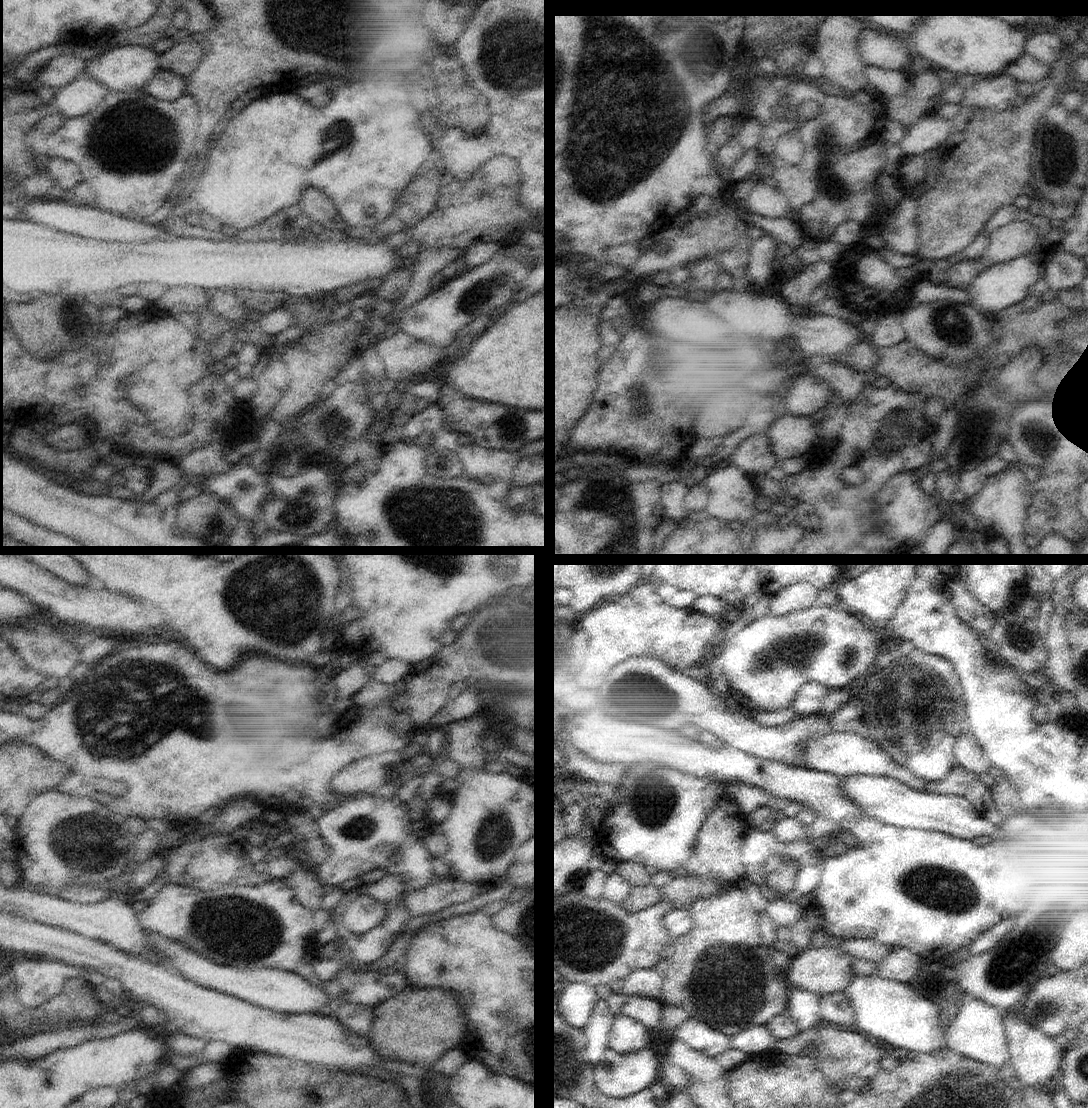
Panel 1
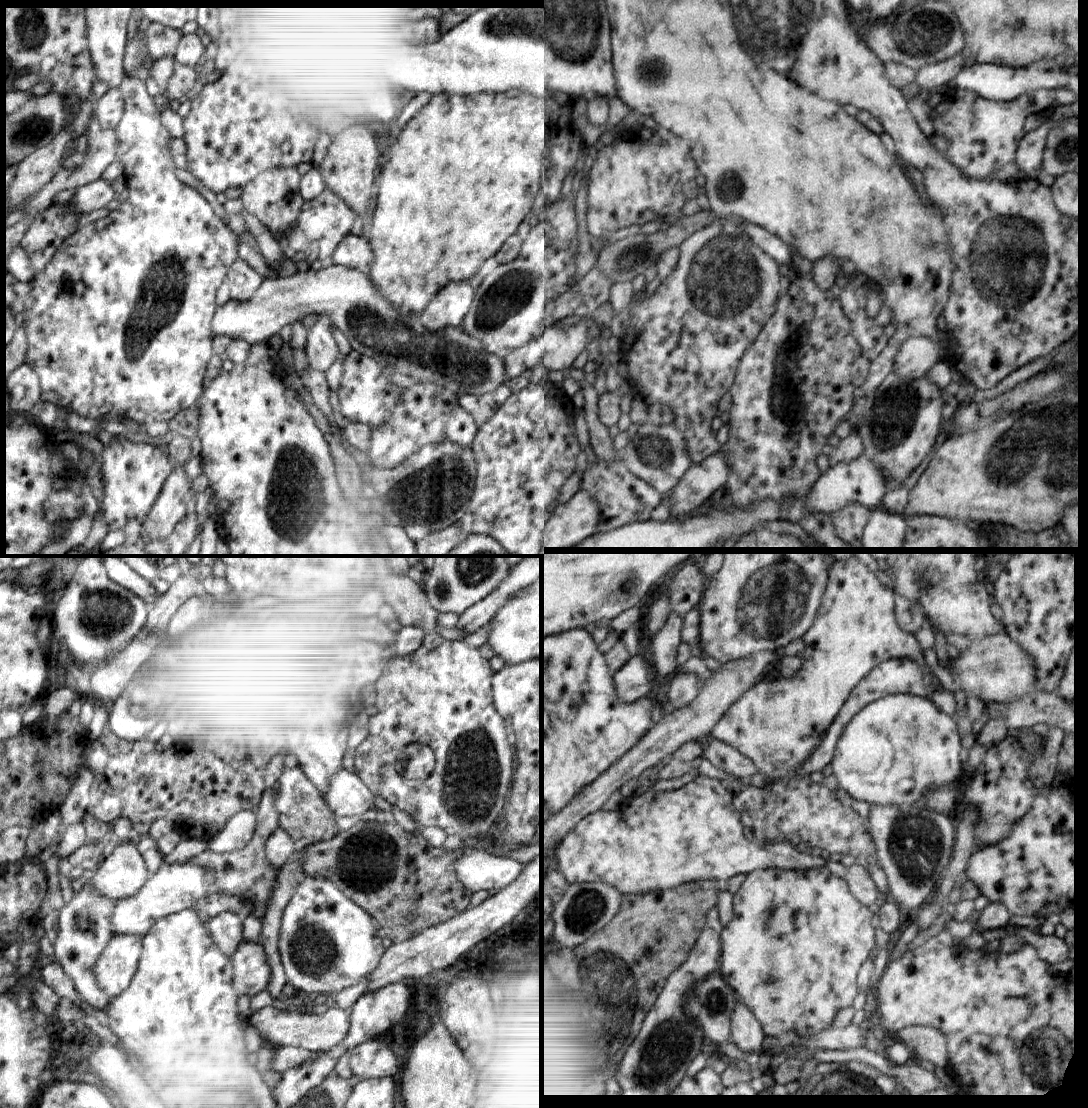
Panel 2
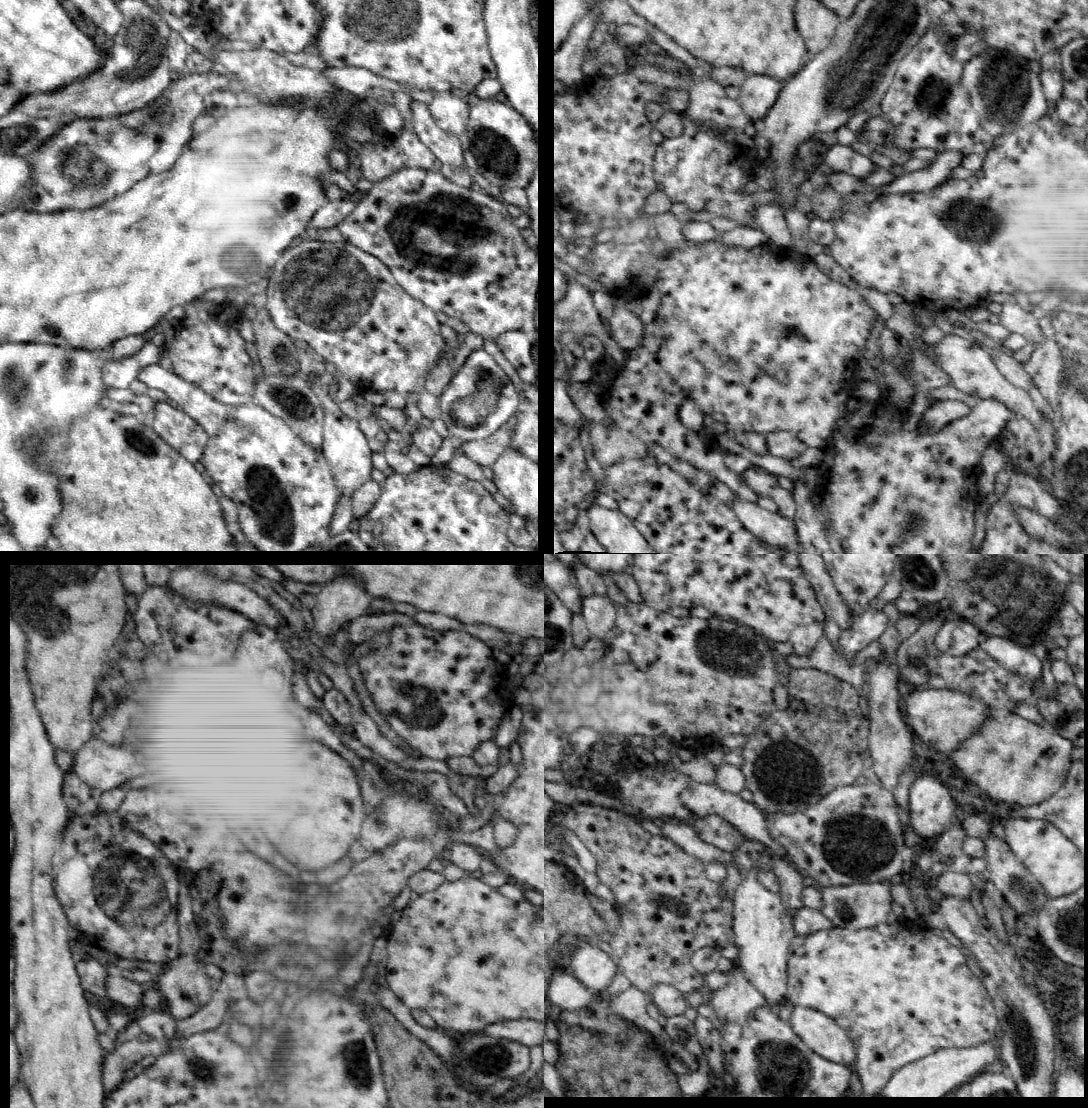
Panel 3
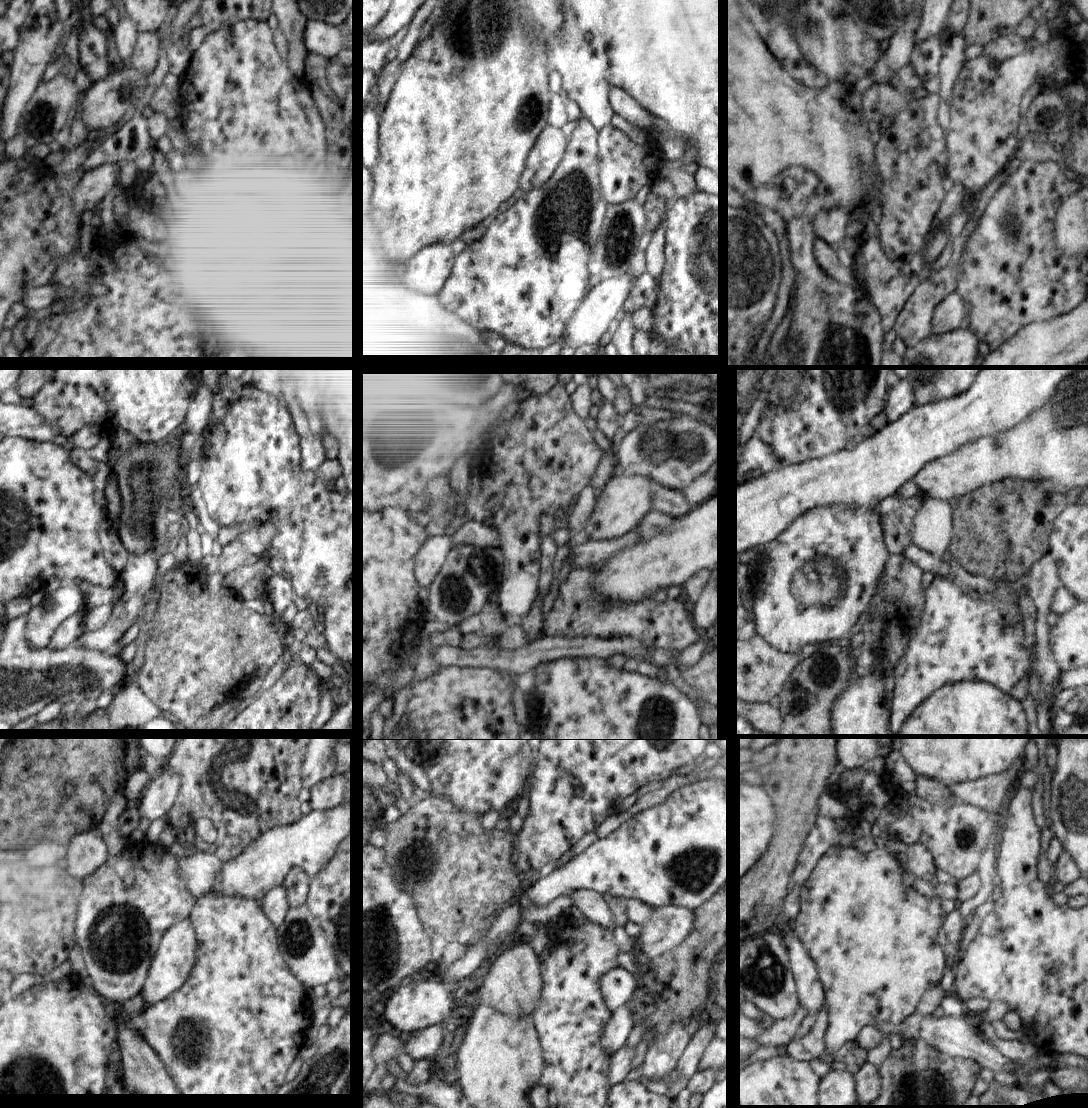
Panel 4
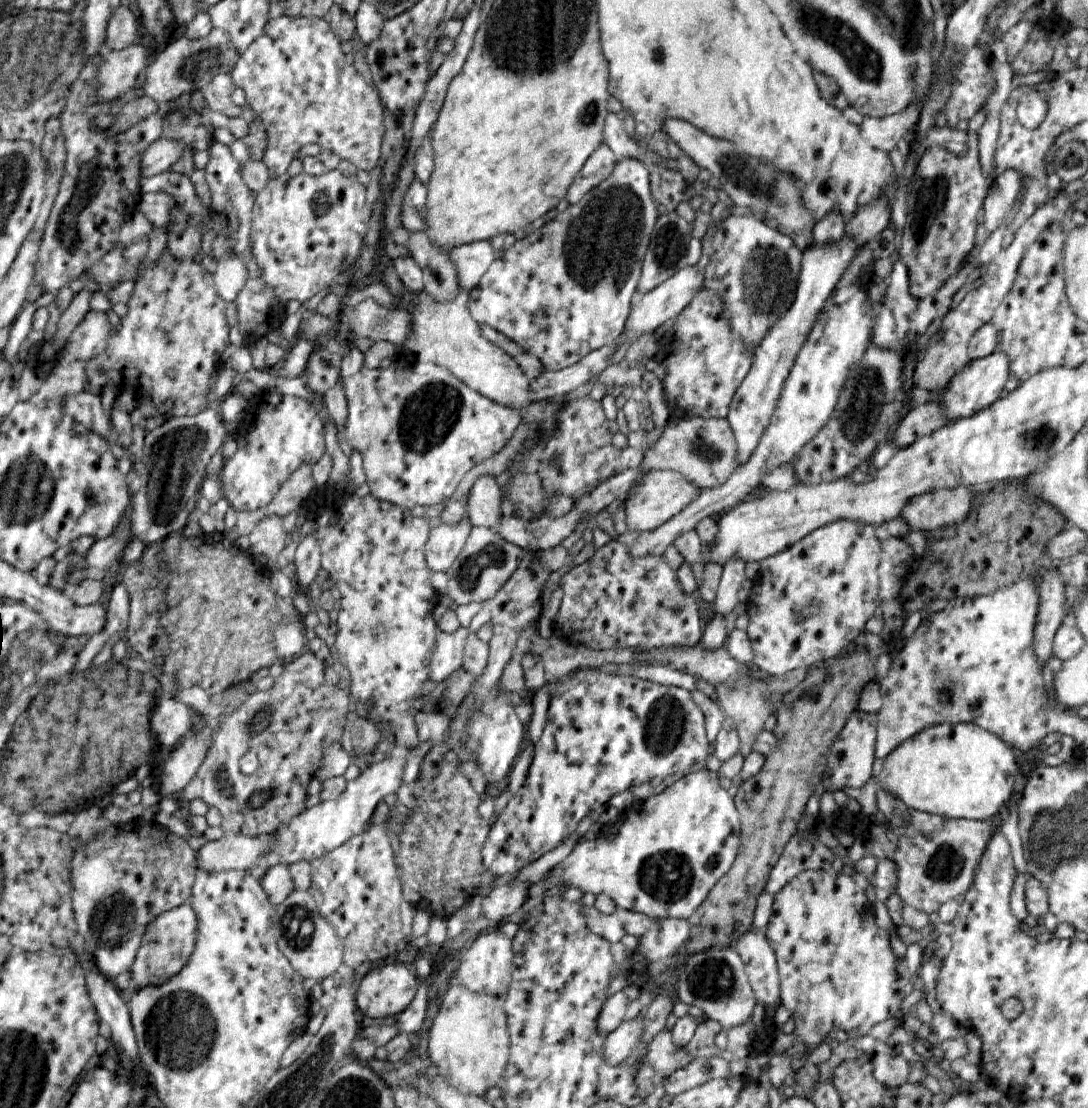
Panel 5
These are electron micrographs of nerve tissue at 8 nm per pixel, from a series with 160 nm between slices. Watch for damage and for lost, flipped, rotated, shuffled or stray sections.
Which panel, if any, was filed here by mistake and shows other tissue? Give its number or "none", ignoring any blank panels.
1

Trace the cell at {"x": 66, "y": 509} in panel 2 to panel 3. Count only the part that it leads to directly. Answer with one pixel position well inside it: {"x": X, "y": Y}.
{"x": 941, "y": 412}

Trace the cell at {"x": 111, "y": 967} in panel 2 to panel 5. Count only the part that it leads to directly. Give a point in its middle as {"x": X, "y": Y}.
{"x": 170, "y": 943}

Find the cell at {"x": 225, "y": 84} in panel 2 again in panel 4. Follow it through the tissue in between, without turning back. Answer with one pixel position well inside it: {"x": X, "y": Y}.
{"x": 239, "y": 105}

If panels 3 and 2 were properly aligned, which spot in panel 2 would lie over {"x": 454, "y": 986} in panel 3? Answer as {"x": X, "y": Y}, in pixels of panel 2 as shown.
{"x": 772, "y": 936}

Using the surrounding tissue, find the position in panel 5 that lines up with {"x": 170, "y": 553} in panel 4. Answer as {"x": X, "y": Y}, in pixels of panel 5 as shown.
{"x": 181, "y": 536}

